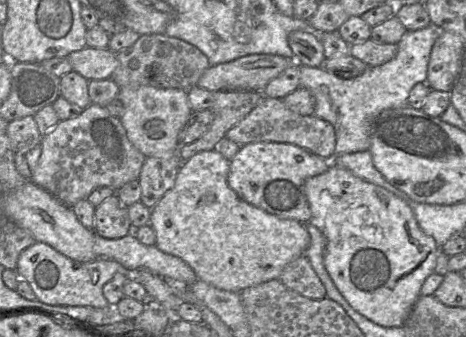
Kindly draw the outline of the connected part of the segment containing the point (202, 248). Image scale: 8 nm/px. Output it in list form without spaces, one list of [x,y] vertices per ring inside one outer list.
[[[217,149],[201,151],[183,162],[180,168],[175,186],[167,191],[162,199],[151,208],[150,225],[156,232],[156,246],[161,251],[177,256],[185,261],[195,272],[198,279],[221,290],[241,293],[244,289],[267,282],[272,279],[278,279],[284,268],[293,260],[305,254],[309,244],[310,235],[306,224],[294,219],[280,218],[274,214],[268,213],[257,208],[241,199],[237,193],[228,184],[228,174],[230,171],[230,161],[226,159]]]

